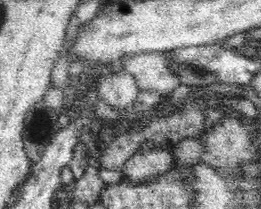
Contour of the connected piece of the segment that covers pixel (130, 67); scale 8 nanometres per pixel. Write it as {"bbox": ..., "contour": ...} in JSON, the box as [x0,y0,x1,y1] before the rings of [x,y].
{"bbox":[120,51,180,96],"contour":[[[153,51],[153,53],[137,53],[131,57],[123,57],[120,61],[125,70],[127,70],[136,79],[138,88],[141,92],[149,91],[158,93],[161,96],[167,96],[180,84],[178,77],[168,68],[168,55],[170,51]]]}

